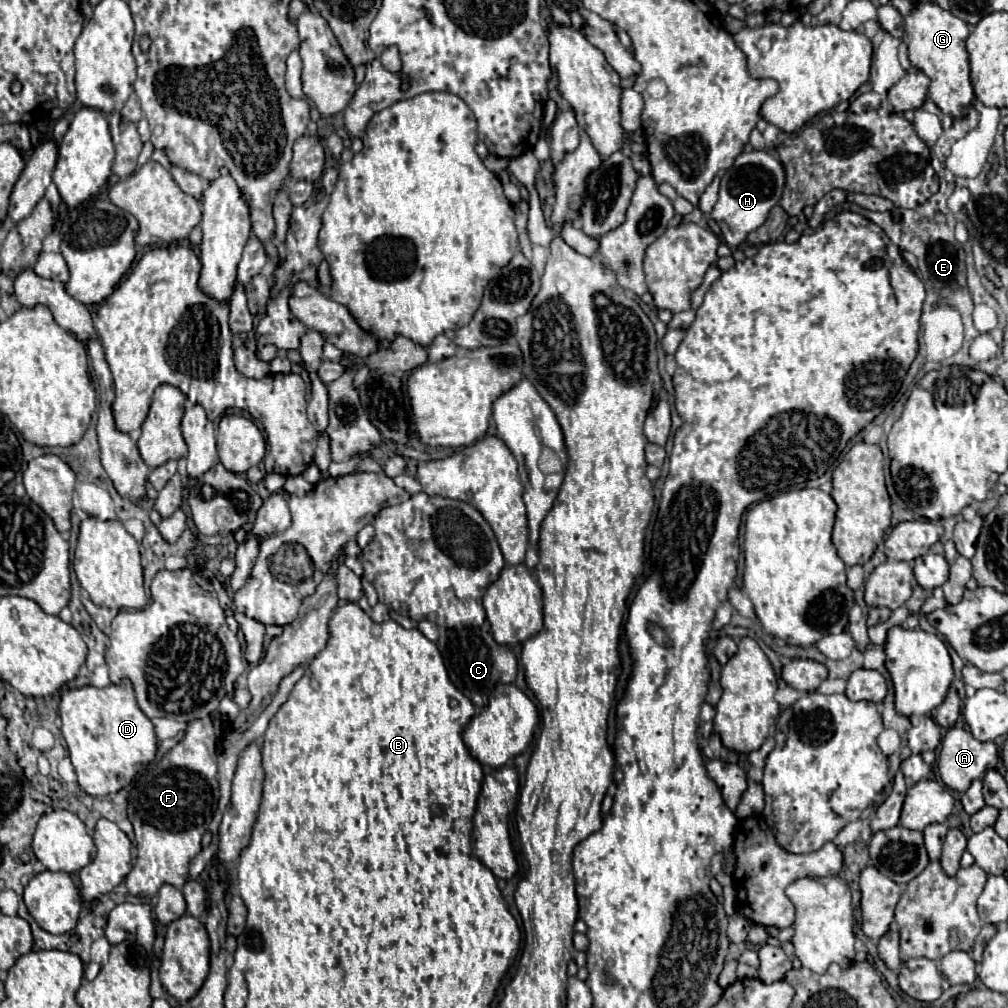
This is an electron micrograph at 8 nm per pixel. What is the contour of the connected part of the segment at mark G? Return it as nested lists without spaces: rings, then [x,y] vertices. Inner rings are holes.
[[[914,2],[910,14],[904,16],[904,24],[904,42],[910,52],[910,62],[932,80],[928,90],[930,98],[944,114],[962,116],[974,102],[974,90],[970,84],[970,62],[966,52],[966,38],[970,34],[968,24],[956,18],[952,12],[938,8],[938,4],[934,2]]]

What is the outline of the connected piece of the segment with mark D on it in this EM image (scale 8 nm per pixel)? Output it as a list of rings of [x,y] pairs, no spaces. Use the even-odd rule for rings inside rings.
[[[130,680],[106,688],[74,688],[62,694],[60,702],[62,736],[68,744],[70,760],[78,774],[80,788],[94,796],[106,796],[128,786],[134,776],[154,762],[156,732],[152,720],[138,708]]]

